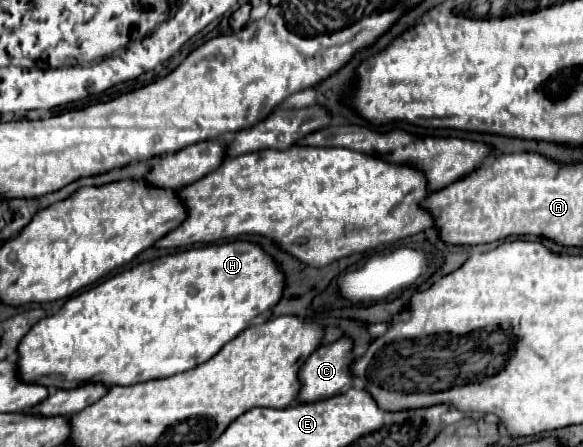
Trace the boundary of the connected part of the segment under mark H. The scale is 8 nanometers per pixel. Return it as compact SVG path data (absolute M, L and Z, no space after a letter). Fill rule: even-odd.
M230 242L230 244L210 244L210 246L202 246L202 248L192 248L192 250L184 250L184 252L176 252L176 254L166 254L162 258L156 258L152 262L144 262L134 266L132 270L124 270L118 272L116 276L100 282L98 286L72 296L56 314L42 318L38 324L34 324L28 332L28 336L24 336L24 340L20 340L20 348L18 348L18 362L16 362L16 372L20 376L20 380L24 380L26 384L40 384L40 386L54 386L54 388L76 388L80 384L108 384L110 386L130 386L136 382L148 382L148 380L156 380L156 378L168 378L174 374L180 374L184 370L192 370L200 364L204 364L206 360L210 360L226 342L230 342L236 334L240 334L248 322L252 318L256 318L258 314L274 308L282 296L284 290L284 278L278 272L276 264L272 262L270 256L266 256L262 252L262 248L254 242Z

